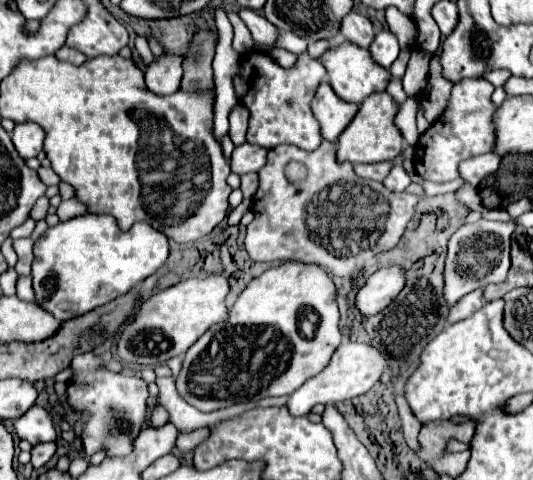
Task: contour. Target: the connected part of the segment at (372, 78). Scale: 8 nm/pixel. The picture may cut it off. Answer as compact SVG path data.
M349 40L331 46L323 56L321 56L323 66L327 68L329 74L329 84L335 90L335 94L339 98L343 98L345 102L353 102L353 104L361 104L367 96L375 94L375 92L383 92L391 80L391 74L381 68L379 64L373 62L373 58L369 56L369 50L359 48L357 44L351 44Z

